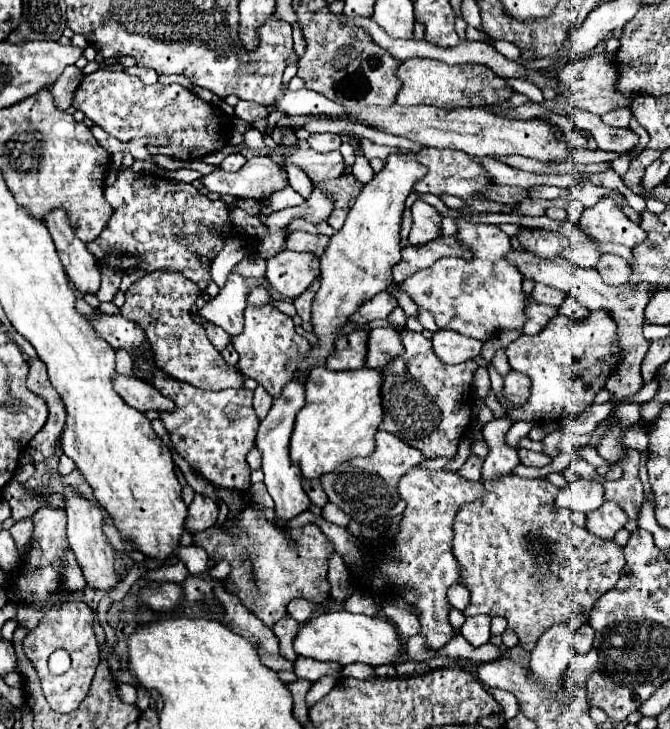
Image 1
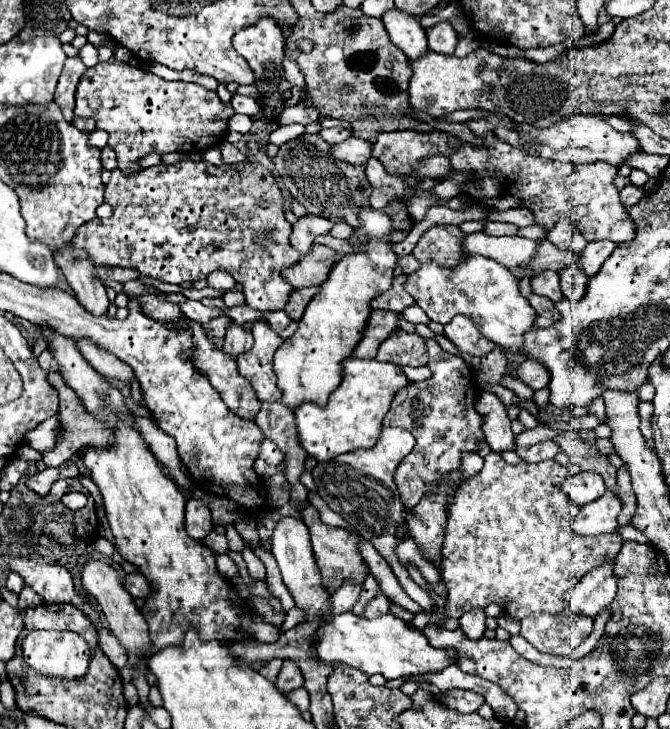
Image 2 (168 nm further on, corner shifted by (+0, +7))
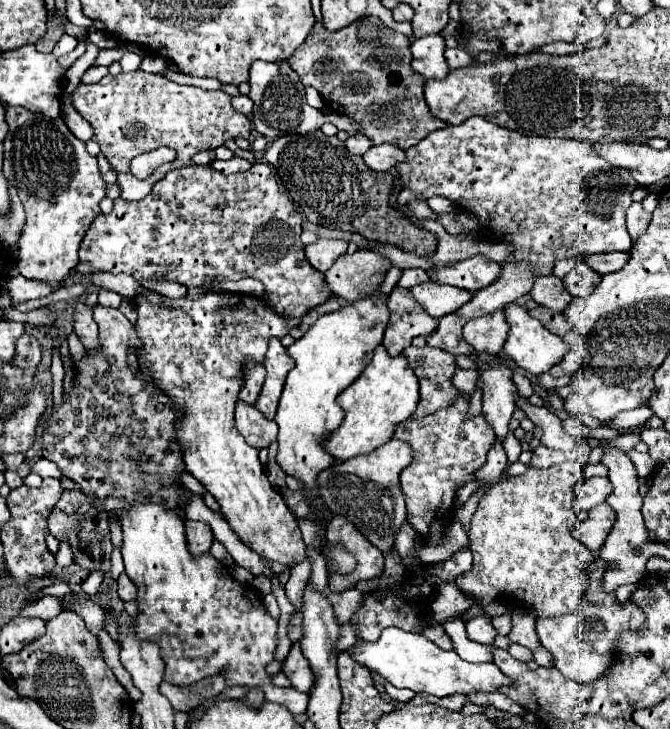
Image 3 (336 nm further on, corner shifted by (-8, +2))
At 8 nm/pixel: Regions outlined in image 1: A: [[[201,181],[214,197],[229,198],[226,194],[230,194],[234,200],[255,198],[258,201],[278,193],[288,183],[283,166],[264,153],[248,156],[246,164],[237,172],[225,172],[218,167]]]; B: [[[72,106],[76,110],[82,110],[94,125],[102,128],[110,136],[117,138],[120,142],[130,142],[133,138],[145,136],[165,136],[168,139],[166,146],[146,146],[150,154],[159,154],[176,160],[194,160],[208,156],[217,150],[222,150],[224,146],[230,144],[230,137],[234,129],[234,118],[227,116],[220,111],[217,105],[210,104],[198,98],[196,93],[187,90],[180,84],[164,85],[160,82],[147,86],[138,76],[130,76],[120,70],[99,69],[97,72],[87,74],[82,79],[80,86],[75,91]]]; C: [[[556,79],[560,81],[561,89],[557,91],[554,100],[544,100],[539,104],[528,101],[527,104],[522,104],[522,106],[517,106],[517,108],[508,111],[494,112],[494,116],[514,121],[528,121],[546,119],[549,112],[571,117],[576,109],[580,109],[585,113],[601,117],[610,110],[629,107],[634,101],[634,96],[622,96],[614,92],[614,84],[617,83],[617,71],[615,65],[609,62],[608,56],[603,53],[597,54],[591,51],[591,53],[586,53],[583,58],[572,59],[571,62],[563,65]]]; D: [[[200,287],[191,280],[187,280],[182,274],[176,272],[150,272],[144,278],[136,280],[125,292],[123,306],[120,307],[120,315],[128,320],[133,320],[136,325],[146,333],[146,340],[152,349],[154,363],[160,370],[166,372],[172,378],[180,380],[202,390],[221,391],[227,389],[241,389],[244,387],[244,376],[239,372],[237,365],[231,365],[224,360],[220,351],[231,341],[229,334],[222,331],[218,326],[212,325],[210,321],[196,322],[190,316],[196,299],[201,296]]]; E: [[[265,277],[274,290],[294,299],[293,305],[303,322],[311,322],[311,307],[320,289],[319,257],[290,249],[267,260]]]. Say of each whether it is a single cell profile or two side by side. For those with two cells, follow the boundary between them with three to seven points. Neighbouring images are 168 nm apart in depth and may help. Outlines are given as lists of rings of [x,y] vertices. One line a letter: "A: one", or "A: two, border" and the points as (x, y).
A: one
B: one
C: one
D: two, border (202, 323), (207, 339), (219, 351)
E: two, border (318, 279), (306, 289), (294, 299)

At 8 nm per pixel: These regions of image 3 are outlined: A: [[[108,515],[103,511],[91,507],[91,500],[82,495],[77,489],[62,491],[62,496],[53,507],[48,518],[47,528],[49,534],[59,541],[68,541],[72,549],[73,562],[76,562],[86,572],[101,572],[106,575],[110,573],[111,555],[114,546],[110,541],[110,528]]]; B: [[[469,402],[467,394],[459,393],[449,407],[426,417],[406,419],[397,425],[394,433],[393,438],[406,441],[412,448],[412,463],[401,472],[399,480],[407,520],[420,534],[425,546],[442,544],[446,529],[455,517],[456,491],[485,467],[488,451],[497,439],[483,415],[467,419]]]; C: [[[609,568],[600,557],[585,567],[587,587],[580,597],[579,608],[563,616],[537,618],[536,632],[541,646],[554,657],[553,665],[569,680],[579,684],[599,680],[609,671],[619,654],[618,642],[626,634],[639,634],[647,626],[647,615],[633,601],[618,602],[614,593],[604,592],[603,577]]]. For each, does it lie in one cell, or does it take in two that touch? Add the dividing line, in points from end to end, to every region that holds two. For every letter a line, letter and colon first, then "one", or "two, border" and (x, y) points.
A: one
B: one
C: one

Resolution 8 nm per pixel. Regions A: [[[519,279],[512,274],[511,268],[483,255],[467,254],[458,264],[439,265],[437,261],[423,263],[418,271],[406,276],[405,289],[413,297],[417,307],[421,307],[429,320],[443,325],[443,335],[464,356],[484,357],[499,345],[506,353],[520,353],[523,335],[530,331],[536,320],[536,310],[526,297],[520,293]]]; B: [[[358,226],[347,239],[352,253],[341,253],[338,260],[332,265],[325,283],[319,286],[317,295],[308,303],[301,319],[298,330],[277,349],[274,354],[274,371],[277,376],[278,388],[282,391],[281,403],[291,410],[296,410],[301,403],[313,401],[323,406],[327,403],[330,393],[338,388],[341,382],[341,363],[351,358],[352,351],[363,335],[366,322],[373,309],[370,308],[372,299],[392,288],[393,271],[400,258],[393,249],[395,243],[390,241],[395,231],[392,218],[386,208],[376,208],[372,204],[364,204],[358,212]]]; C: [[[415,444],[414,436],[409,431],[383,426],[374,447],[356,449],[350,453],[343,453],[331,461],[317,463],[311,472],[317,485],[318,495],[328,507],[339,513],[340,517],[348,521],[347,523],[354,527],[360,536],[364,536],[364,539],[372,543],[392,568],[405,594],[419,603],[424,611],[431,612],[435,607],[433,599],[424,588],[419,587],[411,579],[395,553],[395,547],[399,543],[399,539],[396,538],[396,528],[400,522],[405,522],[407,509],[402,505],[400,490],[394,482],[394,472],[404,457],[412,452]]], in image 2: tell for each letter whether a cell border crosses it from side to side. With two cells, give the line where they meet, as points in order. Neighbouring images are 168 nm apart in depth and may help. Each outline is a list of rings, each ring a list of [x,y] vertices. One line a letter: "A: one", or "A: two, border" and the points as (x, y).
A: two, border (443, 325), (454, 316), (463, 314), (473, 322), (482, 334), (495, 344)
B: one
C: one

